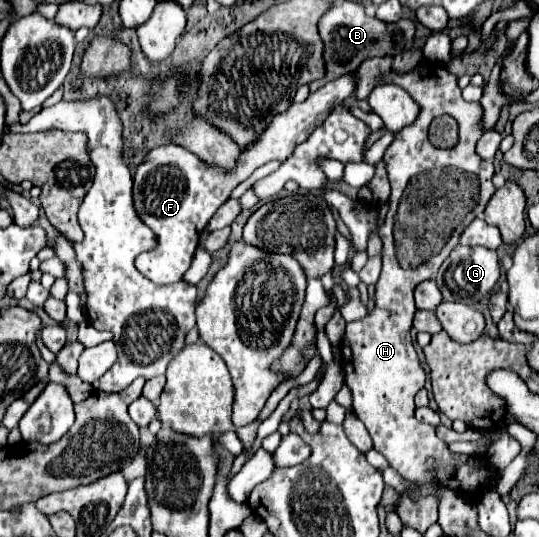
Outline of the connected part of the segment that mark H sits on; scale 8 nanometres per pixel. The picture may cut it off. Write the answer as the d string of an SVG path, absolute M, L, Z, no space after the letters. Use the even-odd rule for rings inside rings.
M424 60L416 70L408 74L388 74L384 78L386 82L400 84L420 106L420 116L414 120L414 124L402 128L394 142L388 146L384 160L386 160L386 170L388 170L388 180L392 186L390 194L390 208L388 214L378 228L378 236L382 238L384 250L382 250L382 274L376 282L376 306L370 316L362 320L354 320L346 324L346 336L342 340L342 370L344 370L344 382L352 390L352 408L354 414L364 422L366 430L372 436L374 450L378 450L404 480L414 482L416 486L420 484L436 484L440 488L448 488L454 492L462 492L466 496L482 496L488 492L494 484L494 468L490 466L484 456L470 456L470 454L456 454L448 448L446 442L440 442L436 436L434 428L430 424L418 422L414 416L416 408L414 398L420 388L424 388L424 370L418 362L418 354L412 346L412 318L414 318L414 288L424 282L432 280L444 262L444 258L452 252L452 248L458 244L460 234L464 228L474 220L482 218L486 204L490 202L492 194L496 192L492 186L492 176L494 176L494 166L490 160L482 160L476 154L476 142L484 134L482 128L482 104L480 102L466 102L462 98L462 92L456 84L456 76L446 70L446 66L440 64L430 64ZM440 114L450 114L458 120L460 128L460 142L450 148L450 150L438 150L428 142L428 126L432 118ZM426 458L434 458L438 468L430 472L426 468Z

